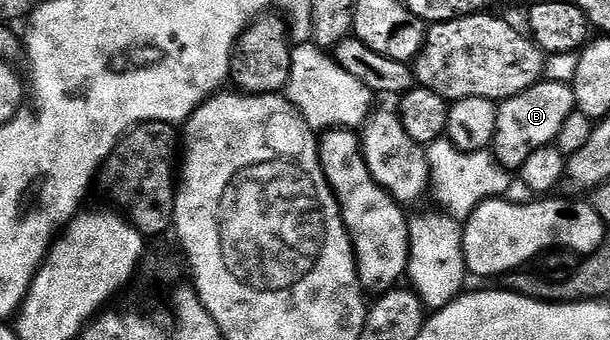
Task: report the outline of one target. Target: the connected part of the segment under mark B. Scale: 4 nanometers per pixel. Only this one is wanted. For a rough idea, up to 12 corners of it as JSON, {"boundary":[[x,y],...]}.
{"boundary":[[566,83],[502,101],[493,155],[522,169],[576,111]]}

